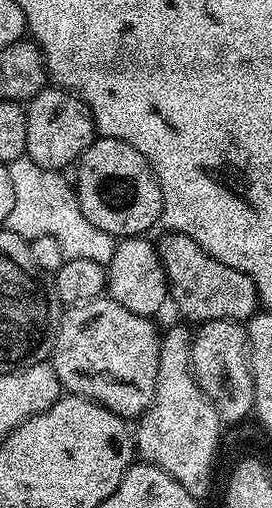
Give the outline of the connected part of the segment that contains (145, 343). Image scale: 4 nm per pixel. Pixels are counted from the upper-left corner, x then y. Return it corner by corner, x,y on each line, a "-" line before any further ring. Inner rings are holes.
102,296
95,300
78,302
62,313
61,323
57,325
57,338
53,341
51,361
55,376
59,376
62,387
70,394
80,394
83,398
92,398
94,402
105,406
126,420
140,419
153,402
155,380
159,376
159,348
163,338
157,334
156,321
144,318
135,312
127,312
123,304

